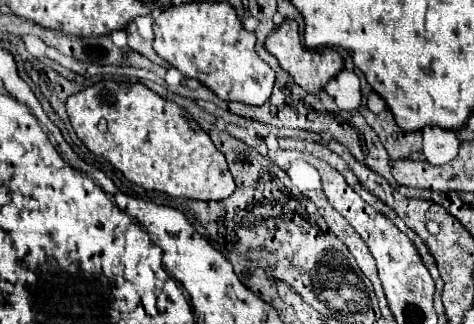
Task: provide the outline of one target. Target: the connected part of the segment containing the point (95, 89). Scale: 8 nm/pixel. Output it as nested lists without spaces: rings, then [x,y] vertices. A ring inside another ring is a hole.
[[[112,80],[98,82],[78,94],[72,94],[66,102],[66,112],[82,144],[92,154],[104,156],[138,186],[160,190],[170,196],[186,196],[192,200],[224,200],[234,192],[234,180],[228,164],[200,124],[176,102],[164,100],[144,84],[120,84]]]

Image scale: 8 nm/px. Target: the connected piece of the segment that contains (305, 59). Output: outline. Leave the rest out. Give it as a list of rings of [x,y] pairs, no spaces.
[[[284,20],[278,28],[274,28],[274,32],[266,38],[266,50],[276,56],[276,60],[280,62],[280,66],[290,72],[290,76],[294,78],[294,82],[304,88],[306,92],[310,94],[316,94],[320,92],[326,82],[330,82],[342,68],[344,68],[344,62],[342,62],[342,56],[332,50],[332,48],[324,48],[322,52],[318,50],[306,50],[300,42],[300,34],[298,34],[298,24],[296,20]]]

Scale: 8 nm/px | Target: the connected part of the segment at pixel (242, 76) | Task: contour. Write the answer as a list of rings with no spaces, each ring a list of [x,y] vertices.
[[[186,2],[164,10],[154,20],[154,50],[186,78],[196,78],[220,100],[262,106],[274,86],[276,72],[256,54],[256,34],[246,32],[228,2]]]

